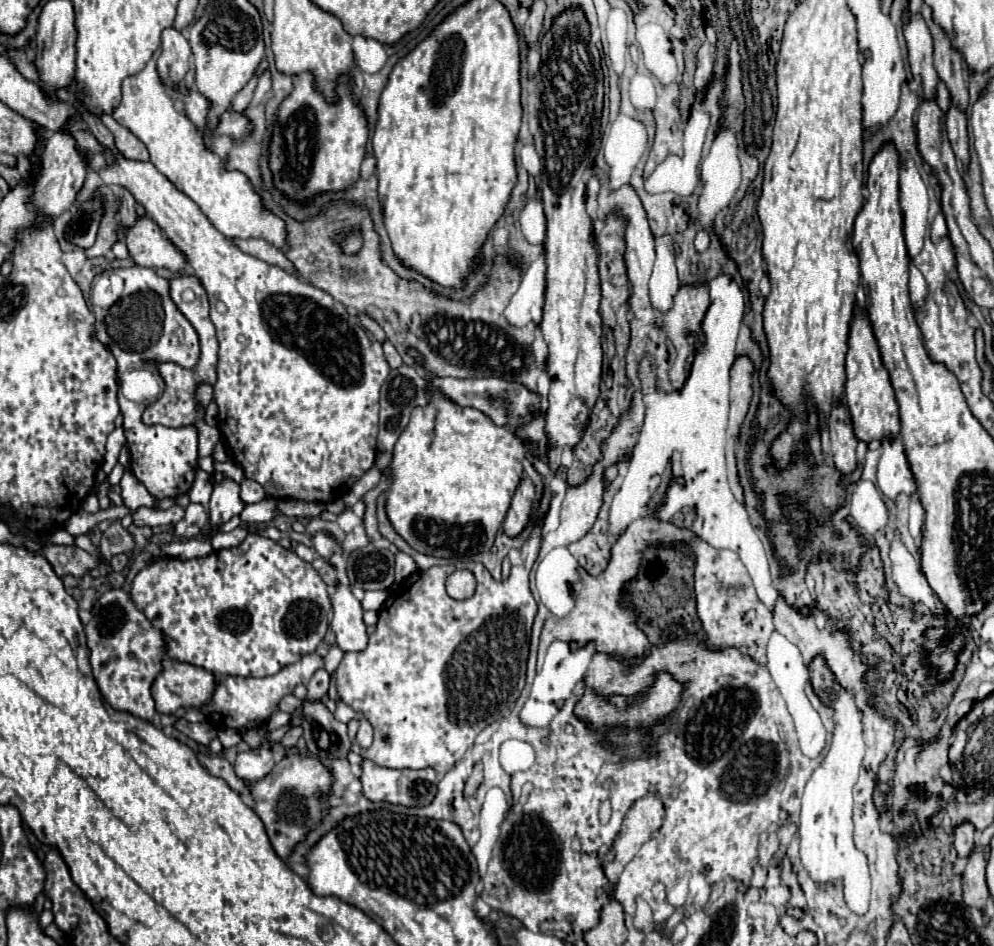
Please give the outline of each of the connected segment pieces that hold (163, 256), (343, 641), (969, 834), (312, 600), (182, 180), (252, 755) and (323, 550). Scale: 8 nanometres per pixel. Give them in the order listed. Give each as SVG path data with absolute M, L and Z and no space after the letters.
M139 218L133 228L125 232L125 242L131 258L139 266L147 268L185 268L185 258L177 248L161 234L159 226L149 218Z
M335 584L331 592L331 630L335 632L337 646L343 652L363 650L367 646L367 632L363 622L361 602L351 592L351 586Z
M963 822L953 830L953 846L961 858L967 858L975 846L973 832L975 832L975 826L971 822Z
M249 534L241 546L215 550L195 560L161 558L133 578L129 596L151 626L165 636L169 658L199 666L217 678L225 678L225 674L253 678L277 674L283 666L315 652L329 628L327 584L309 562L261 534Z
M155 55L147 62L145 70L123 82L121 106L113 112L113 118L129 128L149 150L153 166L161 170L181 192L185 192L211 224L227 238L265 238L275 248L285 244L285 224L261 206L259 196L253 192L245 174L237 170L223 170L221 158L205 150L199 130L187 116L181 116L165 86L161 86L155 70Z
M263 740L259 748L237 754L237 760L235 760L237 778L241 778L245 782L257 782L257 780L265 778L275 766L275 760L273 760L273 754L269 748L271 748L271 744Z
M317 534L317 538L313 538L311 544L319 552L319 556L325 560L329 560L329 556L333 552L341 552L341 546L337 542L333 542L333 538L329 538L329 534Z

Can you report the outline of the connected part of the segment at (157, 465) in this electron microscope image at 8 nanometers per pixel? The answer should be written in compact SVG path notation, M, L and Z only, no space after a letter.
M119 396L119 408L123 414L123 428L125 428L125 436L127 436L127 448L131 452L131 472L135 474L135 478L151 492L151 496L155 498L177 498L179 494L187 494L193 478L195 478L195 470L197 470L197 430L191 426L185 428L165 428L161 424L143 424L141 415L143 410L153 402L141 402L141 406L137 406L137 402L131 402L125 396Z

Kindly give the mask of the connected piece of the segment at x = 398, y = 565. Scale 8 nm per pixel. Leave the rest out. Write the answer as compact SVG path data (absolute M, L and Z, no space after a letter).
M404 552L395 555L395 582L400 584L405 578L417 571L415 561Z

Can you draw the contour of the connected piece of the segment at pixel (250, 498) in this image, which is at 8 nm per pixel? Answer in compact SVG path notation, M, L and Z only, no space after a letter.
M243 480L241 482L241 500L245 504L255 504L255 502L261 502L265 498L265 490L259 482L253 482L253 480Z

